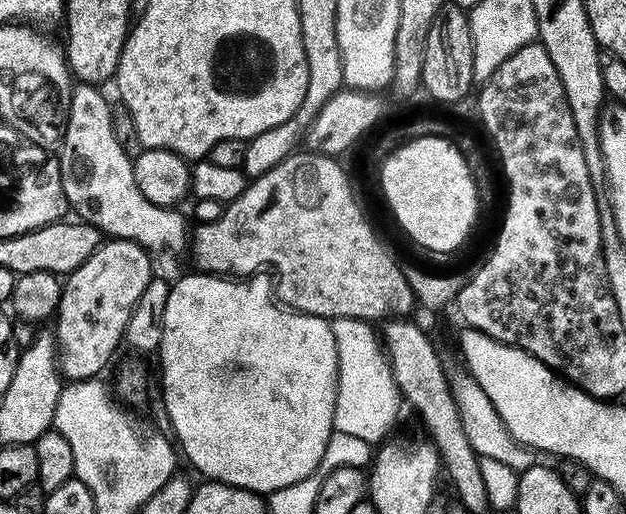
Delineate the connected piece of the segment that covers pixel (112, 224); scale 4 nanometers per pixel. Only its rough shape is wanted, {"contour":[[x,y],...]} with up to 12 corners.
{"contour":[[70,94],[60,163],[79,221],[151,253],[188,244],[186,220],[134,181],[115,113]]}

